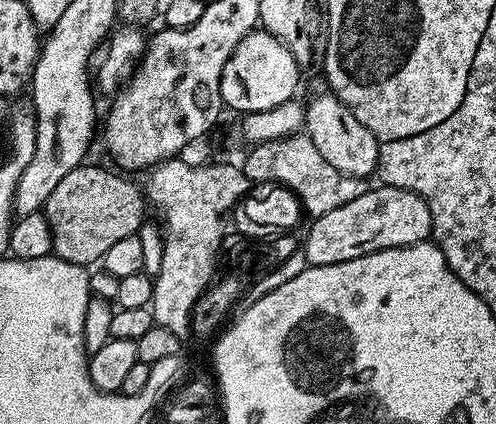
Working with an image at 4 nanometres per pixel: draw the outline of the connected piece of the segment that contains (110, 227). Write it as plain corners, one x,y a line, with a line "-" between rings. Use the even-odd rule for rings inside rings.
86,162
71,170
71,174
67,174
63,177
63,182
55,186
51,198
47,198
43,211
53,235
53,252
59,258
82,266
96,265
113,243
138,235
141,225
147,220
145,215
147,197
138,185
136,188
127,177
120,176
125,174
117,172
108,172
105,168
96,168
92,162

